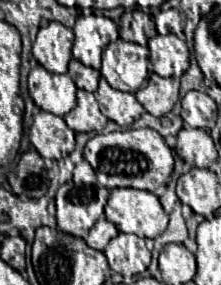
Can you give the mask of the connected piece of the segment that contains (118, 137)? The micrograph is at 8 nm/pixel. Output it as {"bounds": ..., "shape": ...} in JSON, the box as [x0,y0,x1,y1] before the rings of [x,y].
{"bounds":[84,128,174,192],"shape":[[[152,128],[96,134],[84,146],[84,160],[94,168],[98,182],[108,190],[138,188],[156,192],[160,186],[168,184],[168,178],[174,170],[172,150],[166,146],[164,138]]]}

